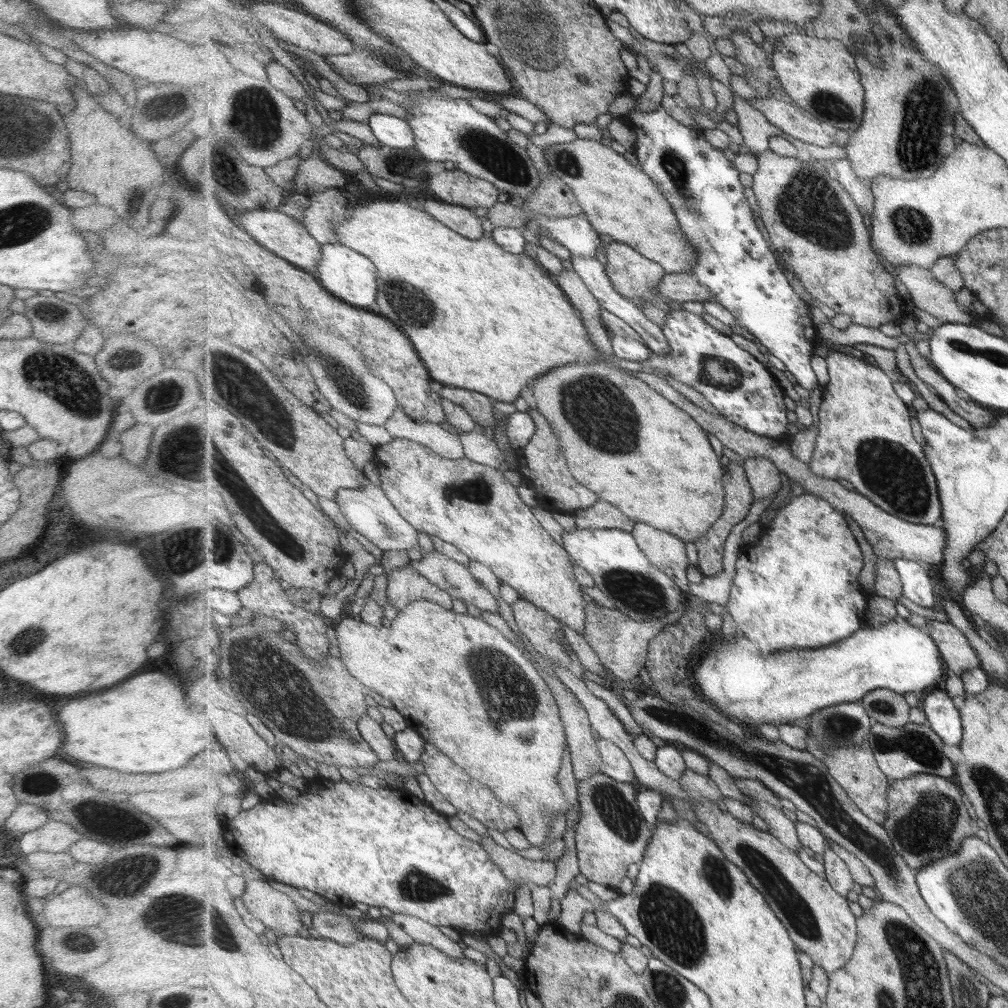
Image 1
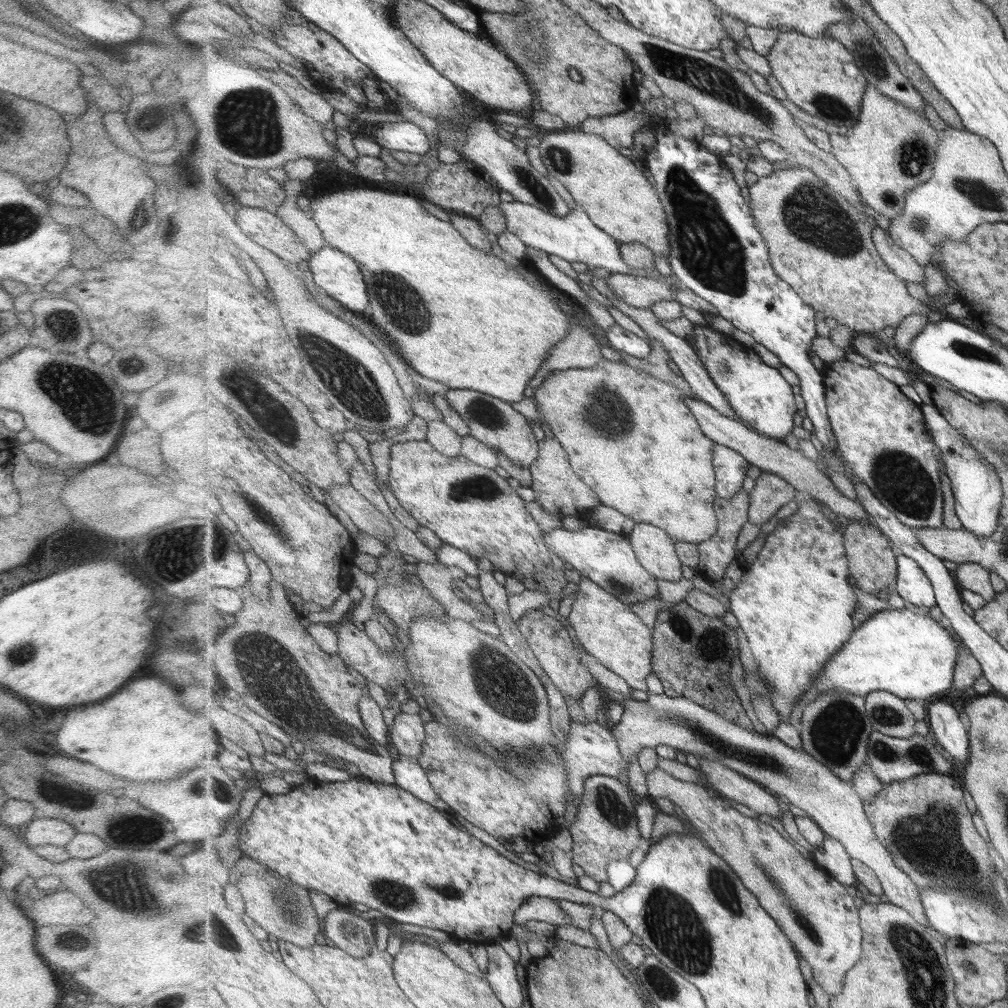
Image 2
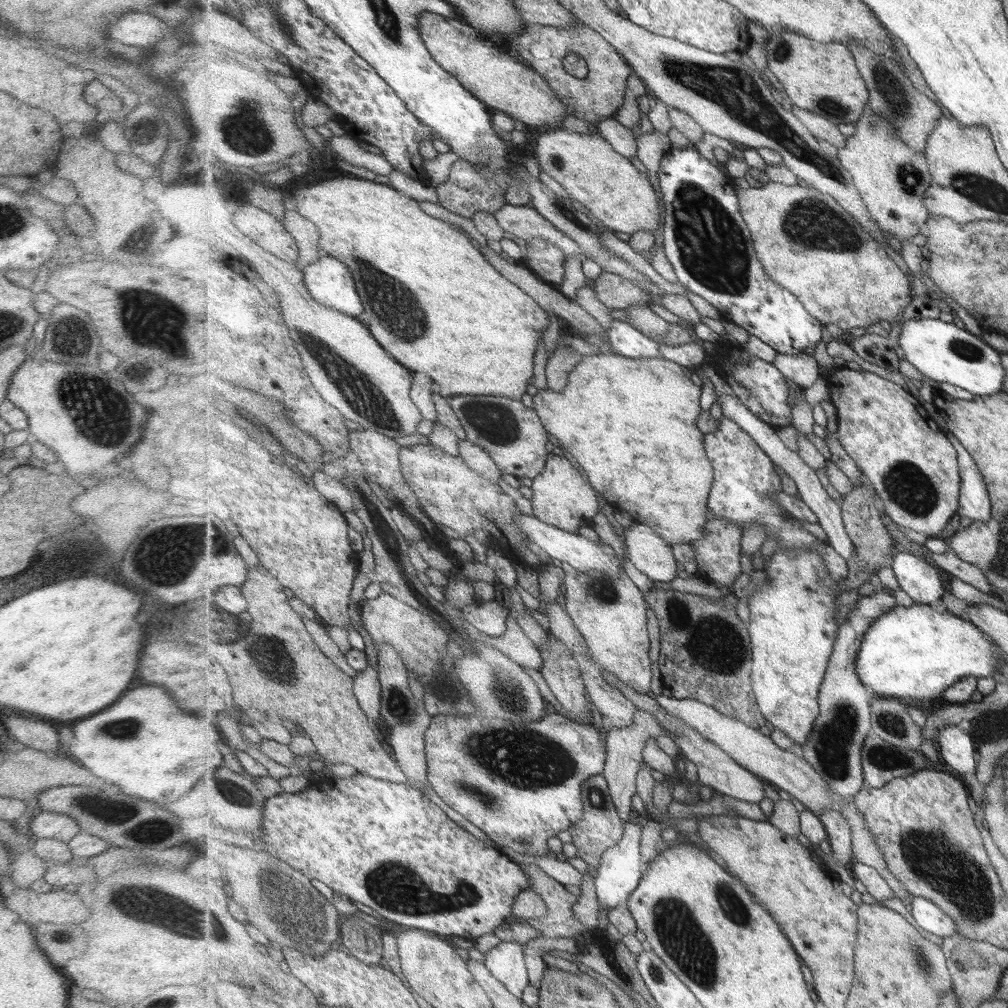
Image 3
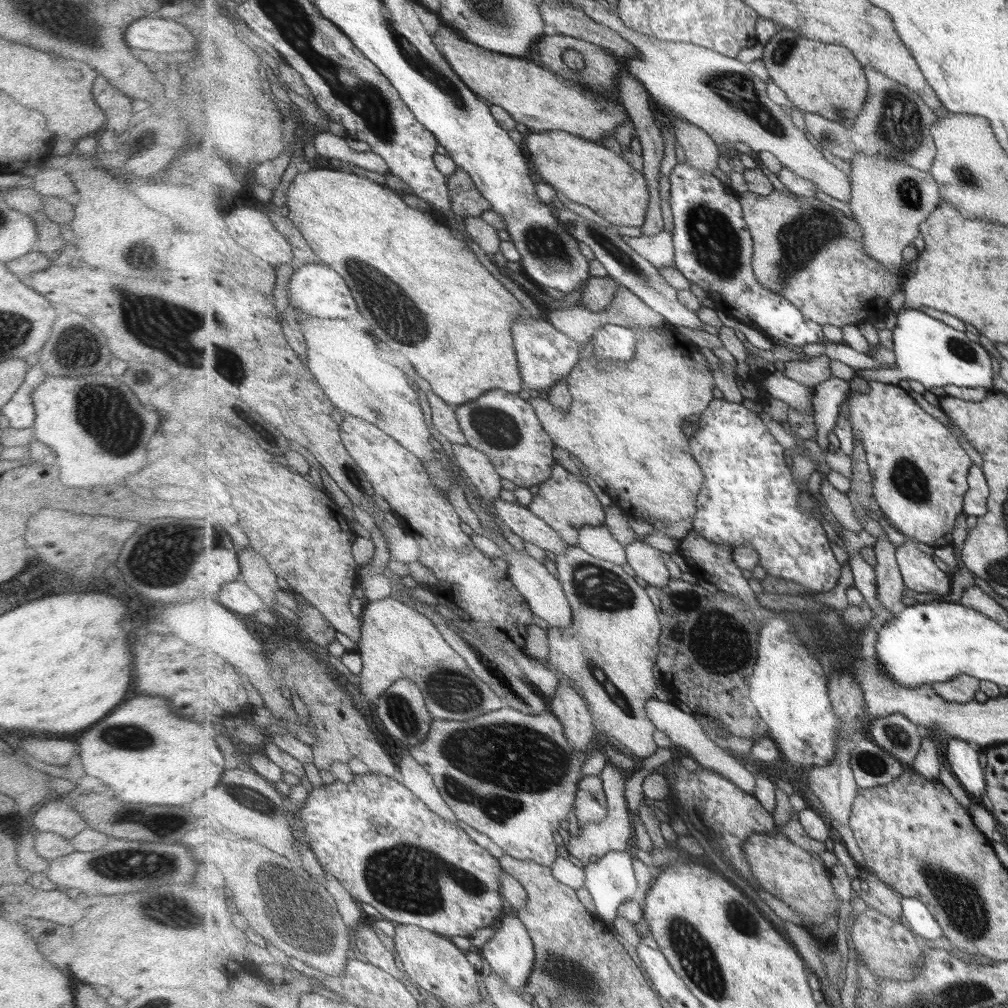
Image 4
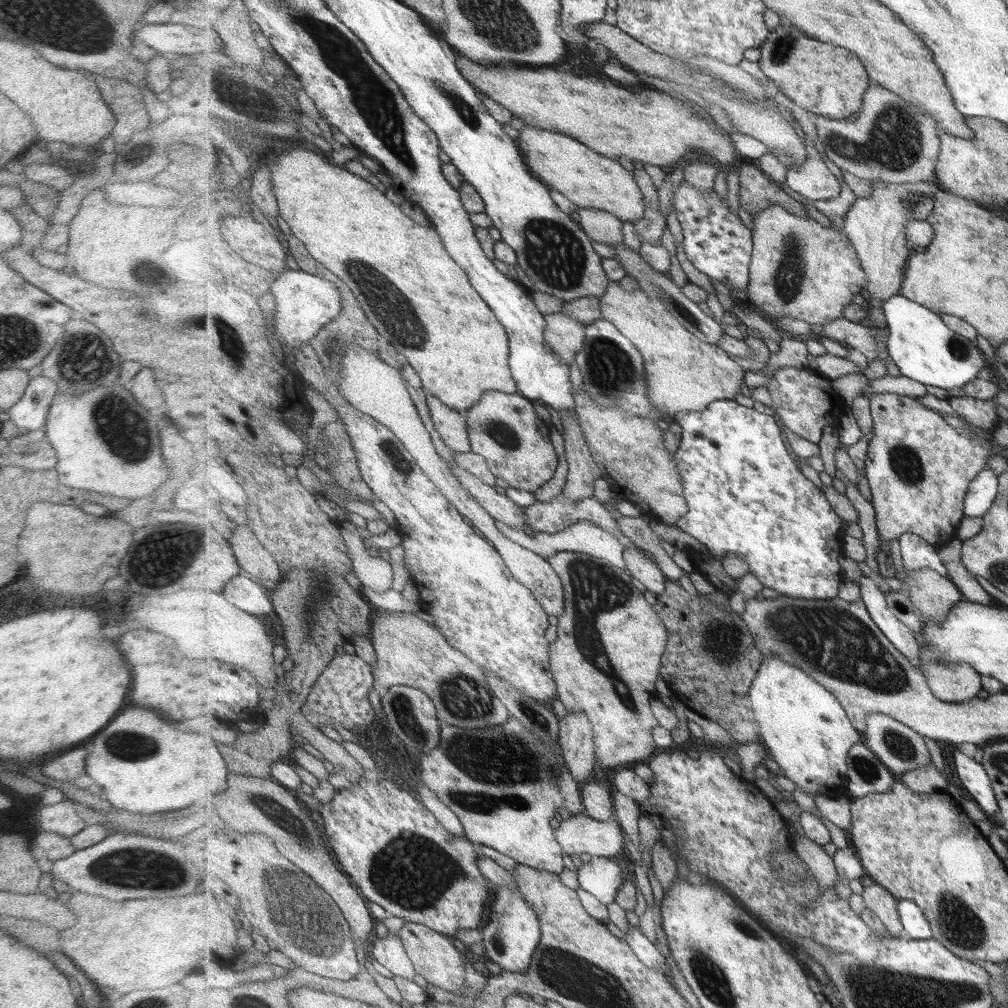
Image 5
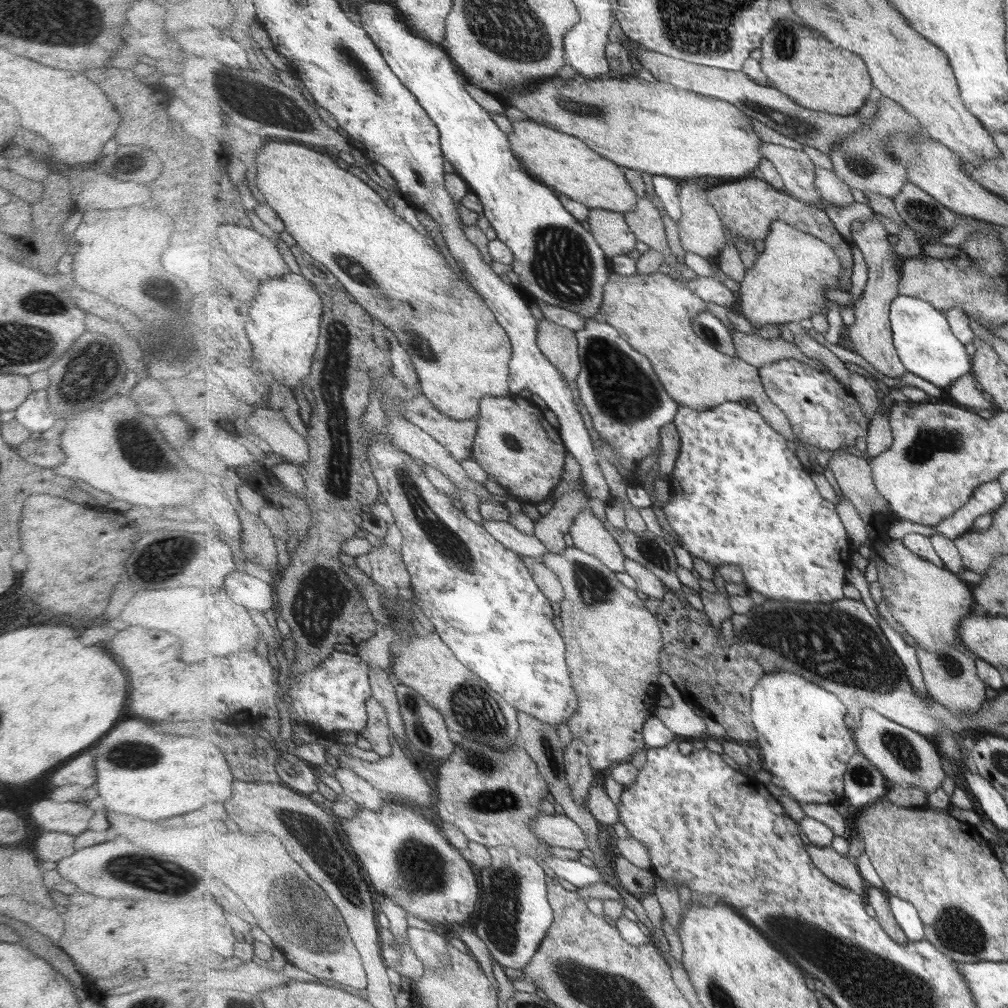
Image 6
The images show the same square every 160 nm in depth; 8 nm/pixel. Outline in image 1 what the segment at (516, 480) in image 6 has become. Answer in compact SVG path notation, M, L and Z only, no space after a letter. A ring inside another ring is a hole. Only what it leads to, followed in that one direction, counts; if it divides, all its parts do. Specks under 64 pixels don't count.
M449 385L443 386L440 394L443 398L469 412L479 426L489 426L494 429L495 412L493 412L493 400L486 394L459 387L450 387Z

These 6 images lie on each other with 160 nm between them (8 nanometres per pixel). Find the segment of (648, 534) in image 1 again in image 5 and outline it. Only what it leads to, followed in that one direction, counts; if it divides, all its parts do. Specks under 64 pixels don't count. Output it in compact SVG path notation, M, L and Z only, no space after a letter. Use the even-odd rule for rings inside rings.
M626 548L624 558L630 574L651 592L661 594L666 589L669 578L649 554L639 549Z

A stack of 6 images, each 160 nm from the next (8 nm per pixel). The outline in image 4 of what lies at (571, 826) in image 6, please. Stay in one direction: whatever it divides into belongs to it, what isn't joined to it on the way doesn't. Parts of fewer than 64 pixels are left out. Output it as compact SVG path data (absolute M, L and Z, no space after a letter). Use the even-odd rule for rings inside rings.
M607 762L599 776L604 782L604 790L610 807L607 819L601 823L589 823L589 825L581 827L578 830L578 837L565 837L564 847L566 851L580 860L583 869L590 865L592 859L601 858L608 852L627 850L628 844L634 840L633 817L629 812L629 806L627 806L627 798L625 798L625 792L627 792L627 776L625 776L625 772L617 768L615 764Z

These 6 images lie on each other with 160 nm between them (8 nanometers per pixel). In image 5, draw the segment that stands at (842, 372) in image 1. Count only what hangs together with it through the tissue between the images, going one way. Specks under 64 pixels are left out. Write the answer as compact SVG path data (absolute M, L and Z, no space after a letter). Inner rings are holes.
M876 392L871 396L871 413L874 418L874 436L868 442L865 474L873 496L872 503L876 508L876 523L881 539L881 551L877 555L880 574L893 578L897 575L897 570L889 543L897 541L904 533L917 534L937 547L947 546L953 538L958 538L957 528L966 515L964 506L971 481L986 468L987 458L991 455L983 445L963 437L955 428L945 423L943 415L933 412L913 397Z

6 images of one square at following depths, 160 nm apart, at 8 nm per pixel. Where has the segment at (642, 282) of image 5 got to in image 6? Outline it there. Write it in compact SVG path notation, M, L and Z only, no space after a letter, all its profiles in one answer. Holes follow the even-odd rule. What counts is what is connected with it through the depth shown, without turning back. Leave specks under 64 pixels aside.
M703 312L697 315L693 322L695 334L699 338L713 344L713 348L727 356L738 357L732 334L729 334L727 326L713 312Z

